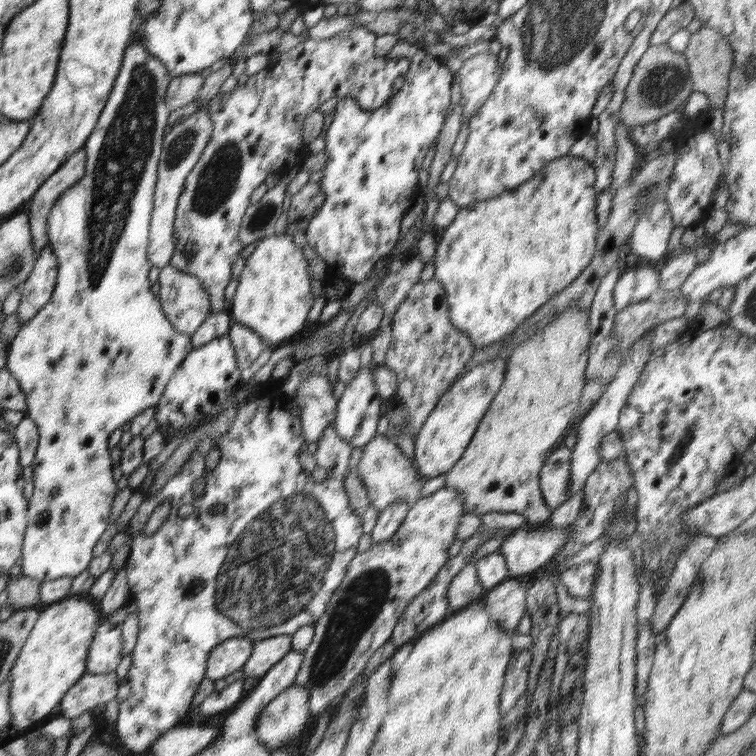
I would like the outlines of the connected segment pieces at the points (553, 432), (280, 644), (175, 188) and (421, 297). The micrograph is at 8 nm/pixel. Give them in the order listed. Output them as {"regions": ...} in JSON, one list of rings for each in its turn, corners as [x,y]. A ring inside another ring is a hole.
{"regions":[[[[569,308],[553,318],[538,334],[520,344],[507,358],[503,385],[492,399],[464,454],[448,470],[444,487],[461,493],[466,513],[482,516],[490,511],[514,511],[524,515],[529,528],[547,525],[552,510],[543,499],[539,472],[550,452],[563,442],[577,416],[590,339],[589,309]]],[[[280,635],[261,639],[253,644],[248,662],[243,666],[245,677],[259,679],[270,670],[285,654],[292,650],[292,636]]],[[[203,106],[186,120],[180,120],[165,134],[159,165],[157,168],[157,183],[153,194],[153,210],[151,214],[149,237],[147,244],[147,257],[152,266],[162,269],[169,265],[171,256],[175,251],[176,237],[174,234],[174,221],[178,202],[184,183],[190,171],[201,157],[202,152],[212,135],[212,120],[208,116],[207,106]]],[[[433,277],[432,280],[428,282],[417,282],[411,289],[410,292],[406,295],[406,298],[400,303],[400,306],[396,309],[396,312],[393,316],[392,321],[392,330],[391,330],[391,344],[388,348],[388,352],[384,359],[383,365],[396,373],[397,376],[397,394],[395,394],[394,403],[400,404],[405,408],[405,415],[407,416],[407,434],[411,435],[415,439],[415,436],[418,434],[418,431],[421,429],[421,426],[424,424],[428,415],[434,410],[435,404],[438,402],[438,399],[458,380],[461,370],[465,367],[465,364],[470,360],[470,357],[474,355],[476,348],[472,344],[470,337],[466,336],[464,332],[460,332],[456,327],[452,326],[452,323],[449,321],[449,306],[448,301],[446,300],[445,290],[442,286],[442,283]]]]}

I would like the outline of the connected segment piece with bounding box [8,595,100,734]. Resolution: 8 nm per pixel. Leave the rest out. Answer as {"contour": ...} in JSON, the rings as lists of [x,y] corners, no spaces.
{"contour":[[[86,595],[68,596],[40,612],[9,674],[11,734],[24,734],[43,723],[64,694],[86,673],[88,651],[100,627],[95,603]]]}

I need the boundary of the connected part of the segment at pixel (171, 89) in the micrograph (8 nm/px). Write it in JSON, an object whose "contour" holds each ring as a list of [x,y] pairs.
{"contour":[[[198,72],[172,78],[167,87],[165,104],[171,113],[178,108],[190,105],[197,97],[205,79]]]}

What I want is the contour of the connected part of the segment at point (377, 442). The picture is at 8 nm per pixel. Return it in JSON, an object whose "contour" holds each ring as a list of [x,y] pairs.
{"contour":[[[377,433],[366,446],[357,464],[359,477],[364,481],[367,495],[371,500],[371,506],[379,511],[387,506],[403,500],[408,506],[412,506],[421,496],[424,482],[427,480],[415,472],[412,461],[402,454],[394,440]]]}

